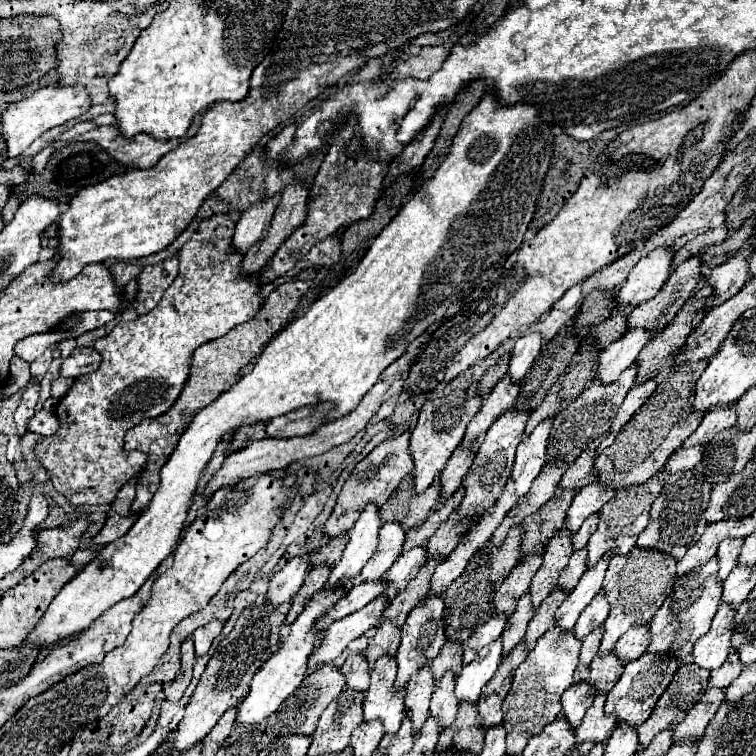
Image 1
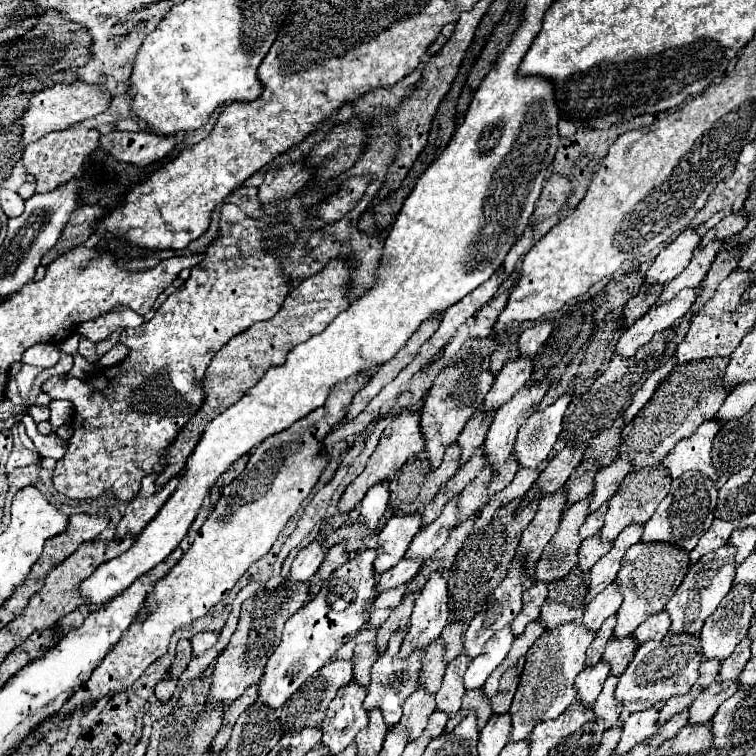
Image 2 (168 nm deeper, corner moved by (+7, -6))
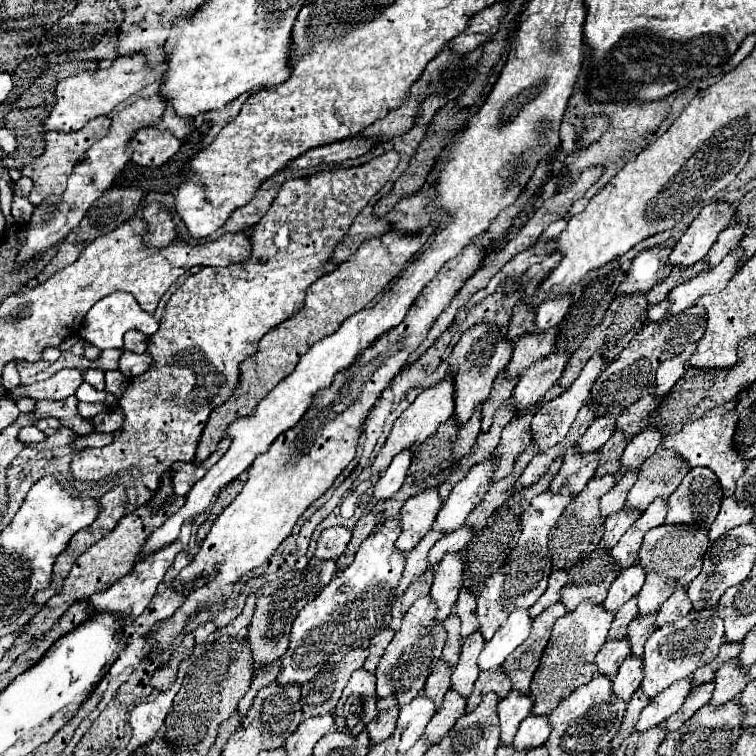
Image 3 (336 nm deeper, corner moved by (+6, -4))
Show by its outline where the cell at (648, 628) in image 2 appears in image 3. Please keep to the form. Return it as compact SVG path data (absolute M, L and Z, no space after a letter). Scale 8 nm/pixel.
M678 588L658 610L656 616L656 624L664 626L670 624L672 620L676 620L680 614L686 616L686 612L692 610L692 600L686 596L686 588Z

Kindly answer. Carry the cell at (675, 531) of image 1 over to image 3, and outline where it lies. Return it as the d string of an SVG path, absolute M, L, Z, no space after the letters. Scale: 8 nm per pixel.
M692 468L678 490L668 498L666 524L710 528L718 516L722 486L710 468Z

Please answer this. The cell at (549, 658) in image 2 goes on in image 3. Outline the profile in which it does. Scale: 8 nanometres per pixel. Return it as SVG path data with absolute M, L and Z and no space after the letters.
M590 600L582 602L576 610L556 620L550 644L546 646L546 652L530 686L530 694L534 698L532 714L550 714L566 696L570 696L570 692L574 692L582 684L588 684L594 678L594 674L598 672L594 658L602 644L608 640L608 630L612 622L614 612L608 612L604 604L594 604Z

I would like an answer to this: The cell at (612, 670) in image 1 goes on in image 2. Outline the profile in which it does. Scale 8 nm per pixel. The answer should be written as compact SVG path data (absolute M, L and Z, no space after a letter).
M631 636L629 638L611 638L605 646L601 662L607 662L611 666L611 674L621 676L623 670L627 668L627 664L631 662L633 654L635 654L635 642Z

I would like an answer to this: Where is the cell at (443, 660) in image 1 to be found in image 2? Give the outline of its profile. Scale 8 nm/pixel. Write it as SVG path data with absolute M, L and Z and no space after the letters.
M451 622L445 626L441 640L445 642L445 650L443 650L443 662L451 662L453 658L457 658L457 654L463 652L463 634L467 630L465 622Z

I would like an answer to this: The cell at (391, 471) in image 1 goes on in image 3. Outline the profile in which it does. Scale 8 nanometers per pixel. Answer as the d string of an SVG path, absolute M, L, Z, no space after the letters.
M446 376L444 380L438 382L438 386L432 386L424 392L420 392L420 396L400 414L400 418L394 422L394 428L384 444L384 448L380 450L380 454L376 456L374 464L372 464L372 472L378 474L378 472L384 472L388 468L388 464L392 462L392 458L402 452L402 448L408 448L410 444L416 444L416 442L424 442L426 438L430 438L440 424L444 424L450 416L454 414L454 376Z

